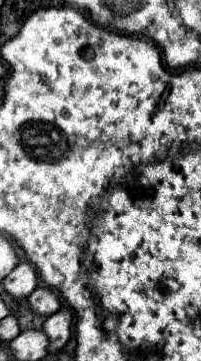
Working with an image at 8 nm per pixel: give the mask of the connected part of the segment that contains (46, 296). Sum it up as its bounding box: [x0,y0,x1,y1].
[28,287,60,317]

